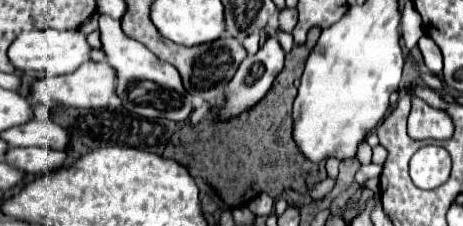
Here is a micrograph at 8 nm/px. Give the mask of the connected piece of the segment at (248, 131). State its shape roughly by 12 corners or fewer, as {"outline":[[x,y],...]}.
{"outline":[[315,38],[287,54],[251,112],[187,122],[163,156],[229,206],[327,178],[291,138],[295,84]]}

